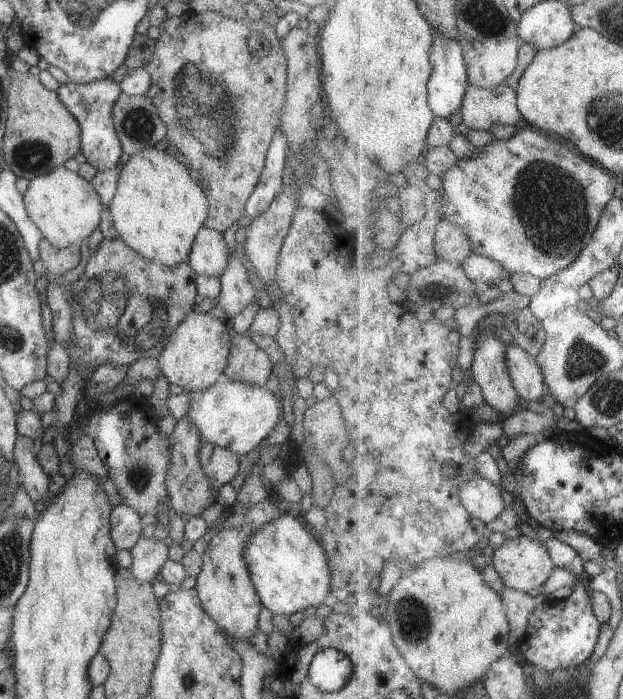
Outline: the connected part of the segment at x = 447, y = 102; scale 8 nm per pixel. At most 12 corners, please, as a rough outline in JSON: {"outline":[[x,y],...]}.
{"outline":[[435,32],[430,105],[448,119],[471,85],[462,43]]}

